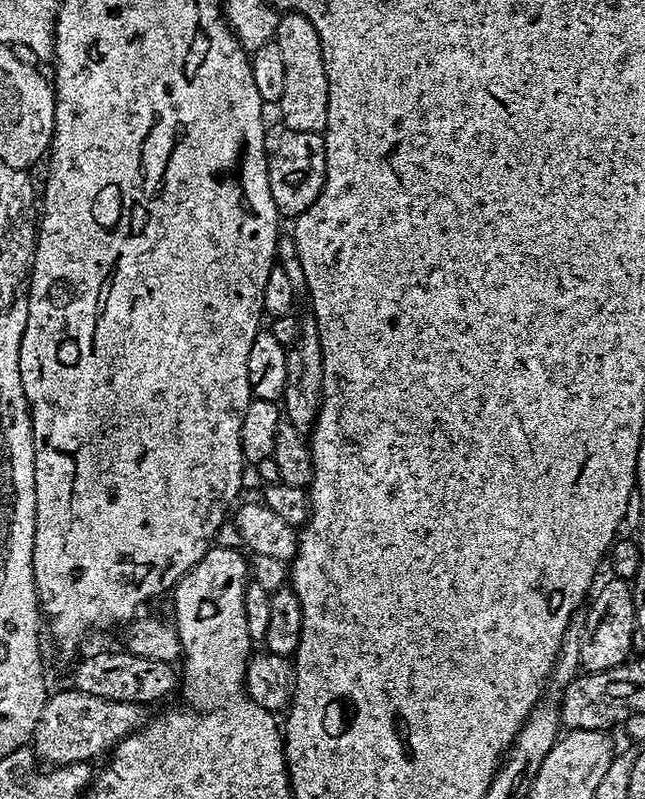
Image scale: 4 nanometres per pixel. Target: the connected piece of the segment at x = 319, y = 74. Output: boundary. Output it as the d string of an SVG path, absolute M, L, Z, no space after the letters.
M291 10L281 16L275 21L274 43L278 50L282 50L282 66L286 66L285 90L278 105L278 111L284 115L283 127L298 132L323 133L328 109L328 83L320 39L305 16Z

